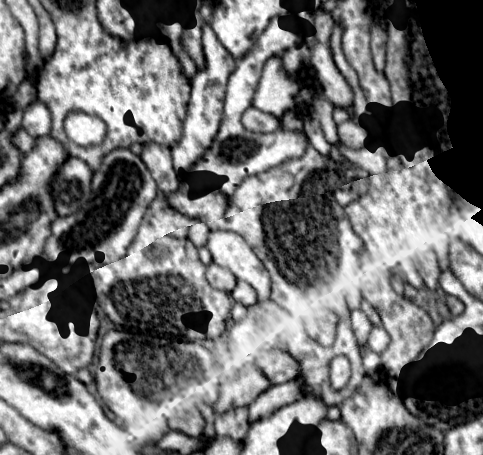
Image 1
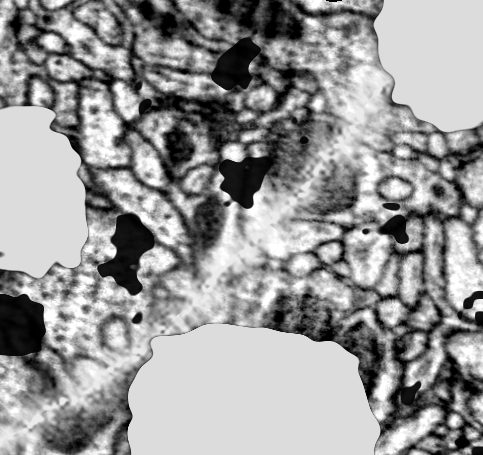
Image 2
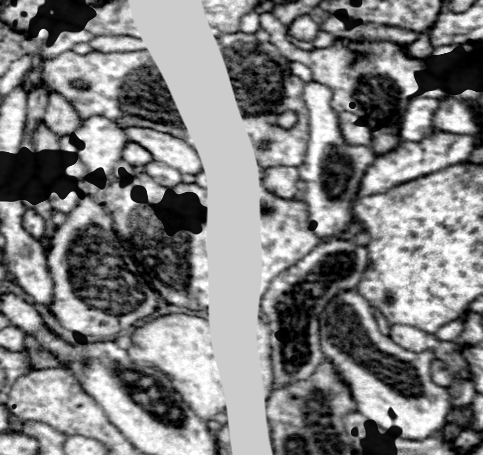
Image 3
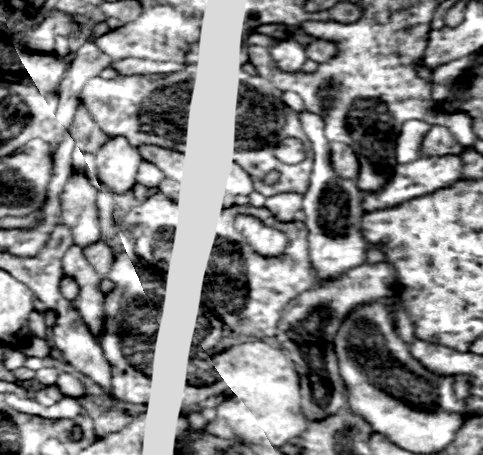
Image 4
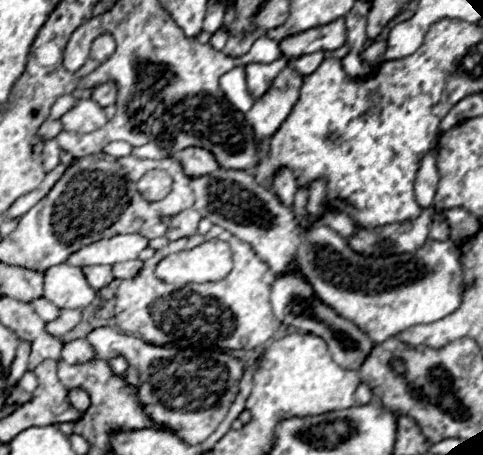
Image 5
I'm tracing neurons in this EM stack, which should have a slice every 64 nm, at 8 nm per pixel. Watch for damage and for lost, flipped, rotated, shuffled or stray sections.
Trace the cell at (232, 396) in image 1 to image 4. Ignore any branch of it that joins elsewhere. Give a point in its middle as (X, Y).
(80, 211)

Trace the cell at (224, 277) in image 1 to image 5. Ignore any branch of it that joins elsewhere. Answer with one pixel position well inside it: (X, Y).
(126, 270)

